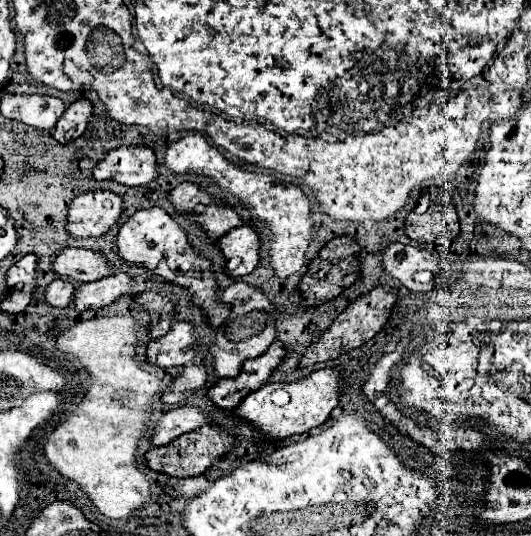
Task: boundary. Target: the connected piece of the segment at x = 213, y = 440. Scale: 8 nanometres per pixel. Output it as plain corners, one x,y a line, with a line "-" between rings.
200,426
188,434
172,440
166,446
150,448
144,458
146,458
148,468
154,472
162,472
162,474
168,474
174,478
188,478
188,476
198,476
198,474
206,472
232,446
234,446
234,438
220,426

